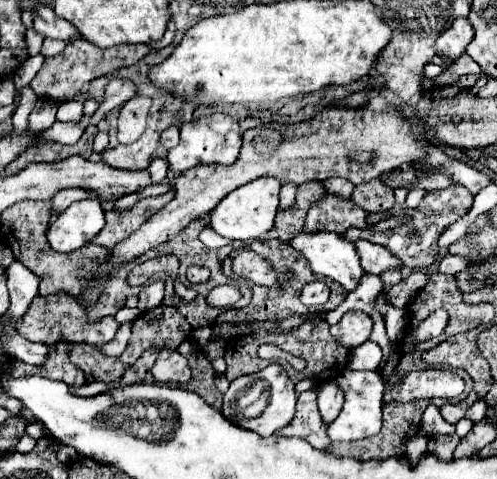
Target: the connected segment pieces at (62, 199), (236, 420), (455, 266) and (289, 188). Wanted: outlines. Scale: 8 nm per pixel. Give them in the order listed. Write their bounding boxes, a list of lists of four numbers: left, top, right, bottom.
[[51,189,91,213],[221,365,297,437],[437,255,473,275],[279,183,298,210]]

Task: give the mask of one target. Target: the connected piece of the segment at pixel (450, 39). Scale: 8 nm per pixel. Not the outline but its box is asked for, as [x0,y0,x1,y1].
[435,19,473,61]

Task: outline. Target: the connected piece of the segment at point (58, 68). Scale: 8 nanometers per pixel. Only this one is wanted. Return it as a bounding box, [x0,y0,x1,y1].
[31,37,153,101]

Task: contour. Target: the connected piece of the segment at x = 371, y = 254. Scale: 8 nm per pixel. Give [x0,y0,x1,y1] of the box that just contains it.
[355,241,403,275]

